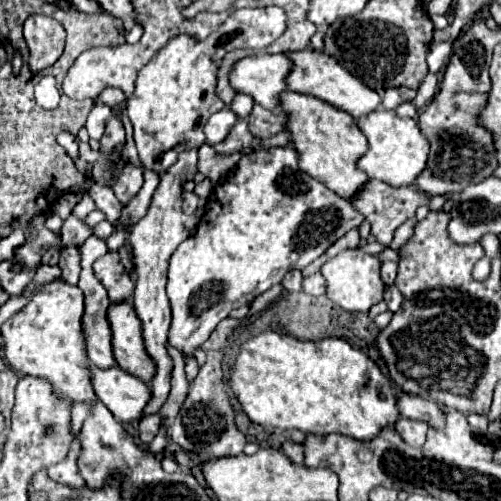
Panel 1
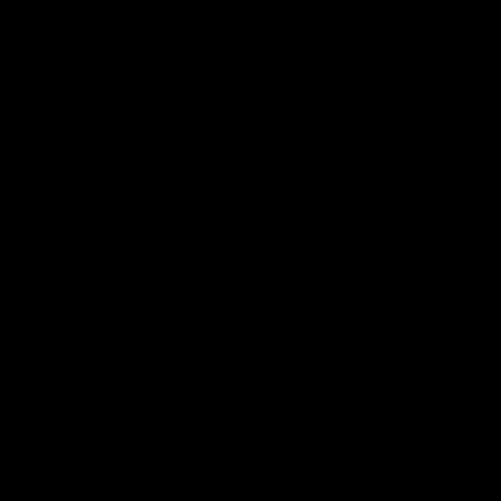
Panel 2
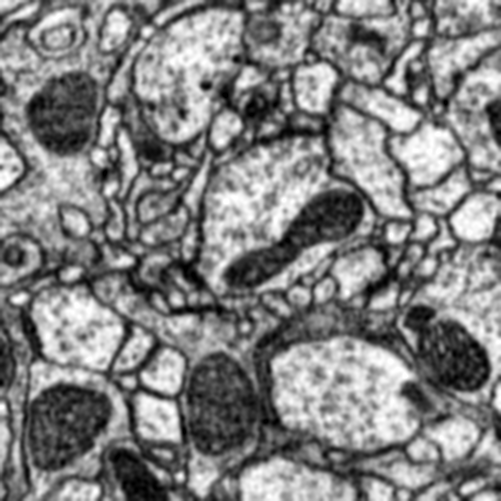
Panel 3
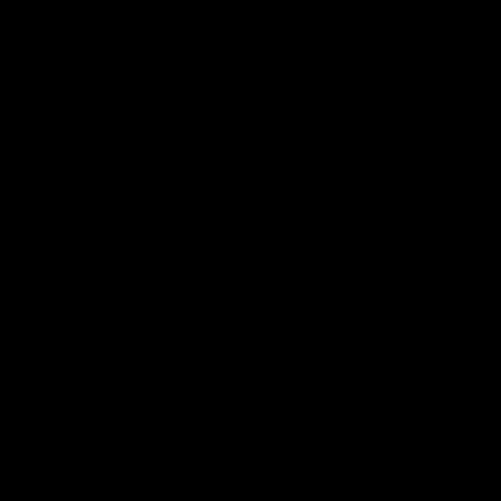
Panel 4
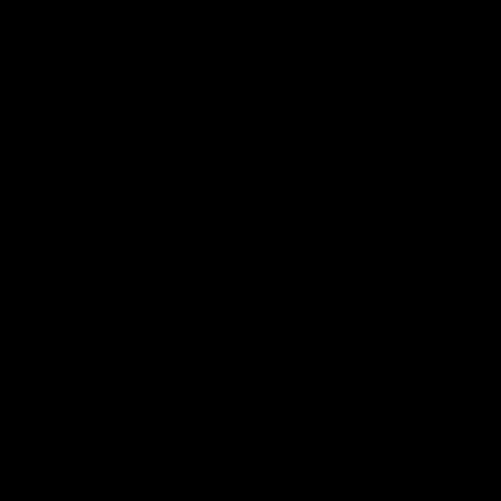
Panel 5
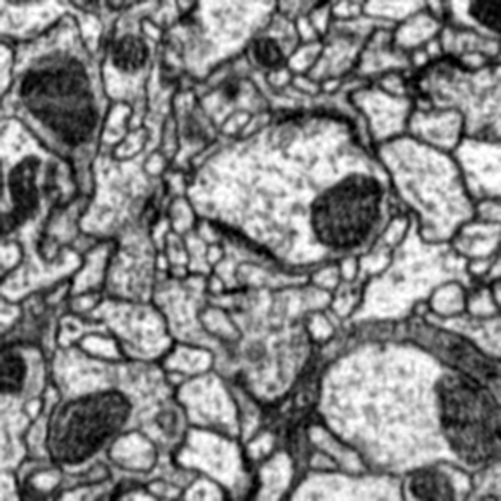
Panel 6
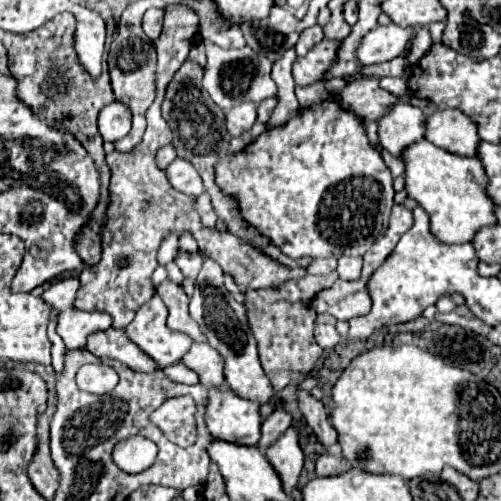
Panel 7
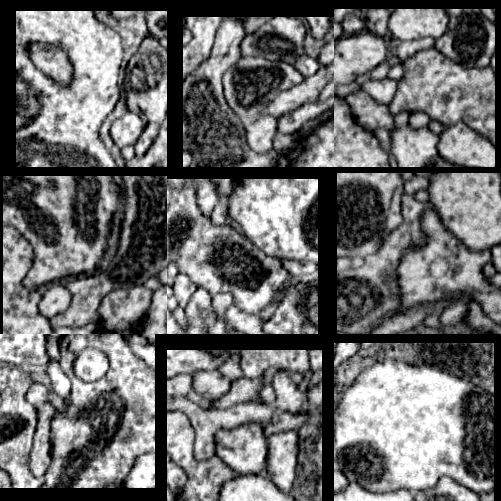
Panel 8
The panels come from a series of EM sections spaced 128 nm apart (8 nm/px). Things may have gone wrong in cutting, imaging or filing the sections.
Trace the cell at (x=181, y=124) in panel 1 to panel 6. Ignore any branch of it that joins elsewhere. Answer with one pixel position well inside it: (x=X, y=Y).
(x=237, y=0)

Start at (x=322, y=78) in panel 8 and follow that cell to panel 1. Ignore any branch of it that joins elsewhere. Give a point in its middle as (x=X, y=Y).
(x=385, y=46)

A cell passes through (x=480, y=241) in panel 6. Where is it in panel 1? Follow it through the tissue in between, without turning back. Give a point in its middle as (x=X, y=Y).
(x=485, y=209)

